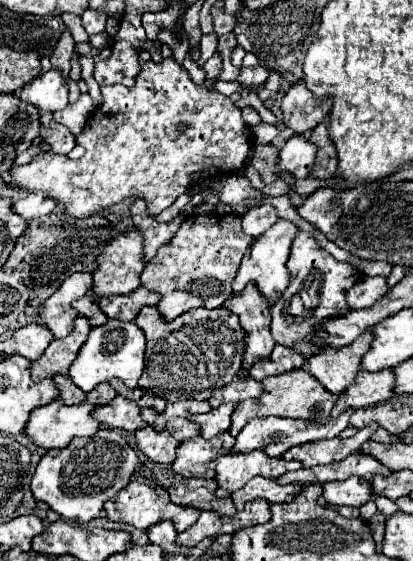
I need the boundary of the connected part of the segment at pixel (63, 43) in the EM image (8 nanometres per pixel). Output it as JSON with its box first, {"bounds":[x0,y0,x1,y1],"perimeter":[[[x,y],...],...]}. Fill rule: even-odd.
{"bounds":[50,31,74,81],"perimeter":[[[66,31],[60,37],[60,43],[56,45],[56,51],[50,55],[52,67],[62,73],[64,81],[68,81],[68,71],[70,71],[70,59],[72,59],[72,55],[74,55],[74,39],[72,39],[70,31]]]}

